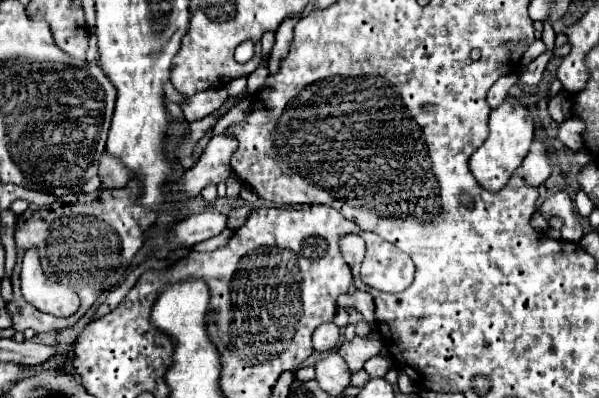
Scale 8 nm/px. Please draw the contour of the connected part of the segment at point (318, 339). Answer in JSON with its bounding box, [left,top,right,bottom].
[312,323,340,353]

